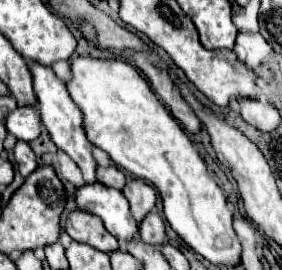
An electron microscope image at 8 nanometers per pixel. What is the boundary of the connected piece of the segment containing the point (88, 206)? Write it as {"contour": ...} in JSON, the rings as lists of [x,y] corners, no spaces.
{"contour":[[[85,184],[77,190],[79,210],[99,216],[105,228],[121,242],[131,242],[139,234],[139,224],[129,212],[129,202],[121,190],[103,184]]]}

